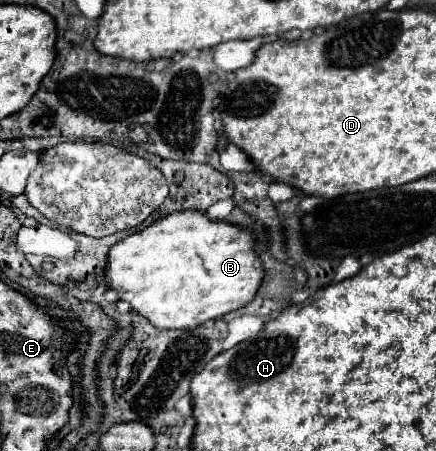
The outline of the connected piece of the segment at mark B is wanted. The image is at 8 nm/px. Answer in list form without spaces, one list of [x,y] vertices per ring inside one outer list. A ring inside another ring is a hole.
[[[196,209],[174,211],[110,249],[106,281],[154,327],[194,329],[254,299],[266,275],[254,245],[254,235],[240,225],[210,219]]]

